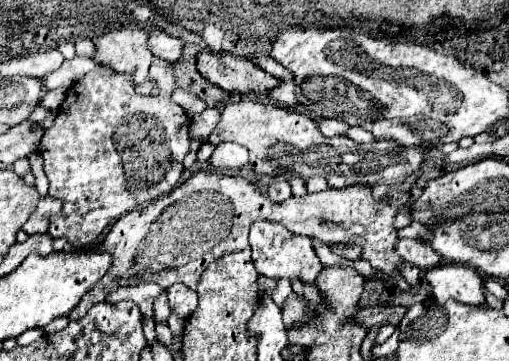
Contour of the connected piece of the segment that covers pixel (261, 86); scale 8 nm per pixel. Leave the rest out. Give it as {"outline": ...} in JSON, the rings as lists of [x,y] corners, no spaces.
{"outline":[[[201,52],[197,58],[197,68],[211,84],[223,88],[225,92],[257,96],[269,94],[279,86],[277,78],[255,66],[251,60],[231,54]]]}

